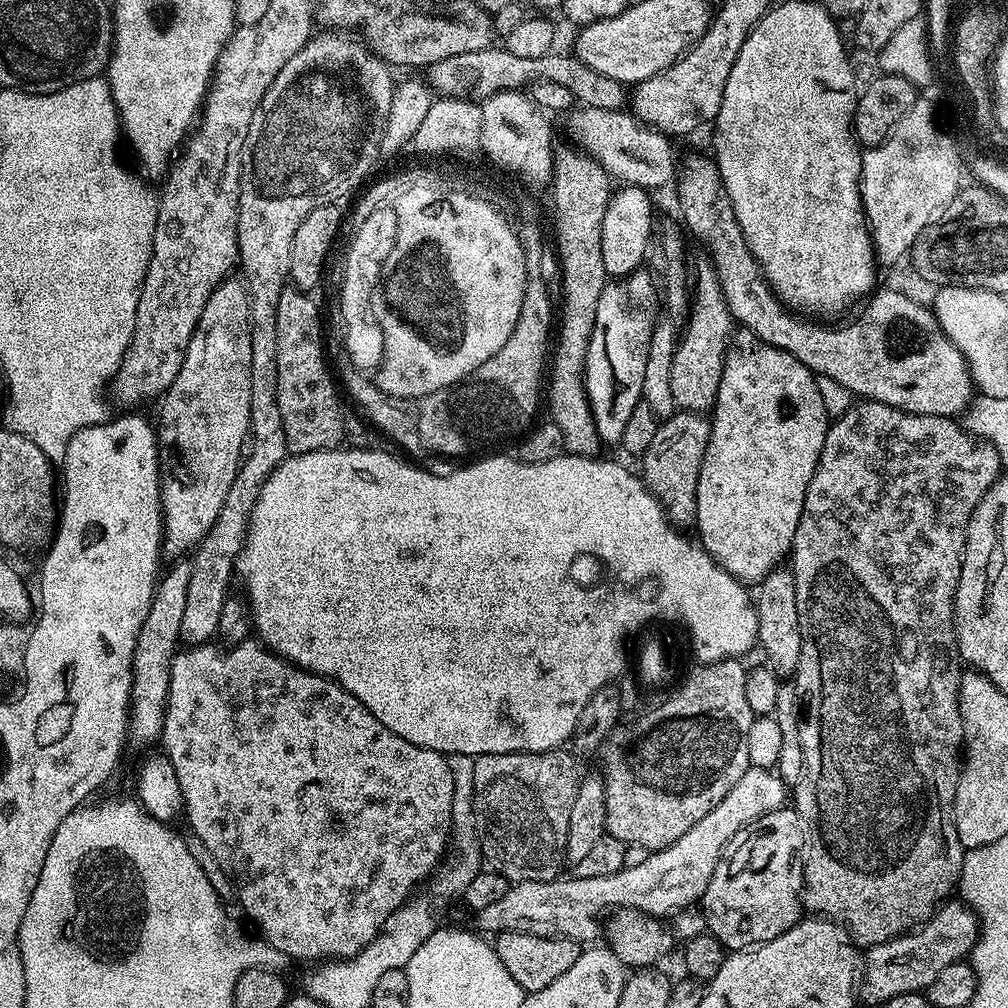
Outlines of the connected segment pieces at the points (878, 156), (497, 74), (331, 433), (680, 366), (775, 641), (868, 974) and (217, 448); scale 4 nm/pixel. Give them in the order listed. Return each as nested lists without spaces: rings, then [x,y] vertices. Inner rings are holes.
[[[924,98],[917,99],[916,104],[910,106],[910,110],[902,114],[902,118],[898,118],[894,130],[890,130],[883,142],[867,149],[860,157],[860,201],[864,207],[864,216],[868,220],[868,231],[872,233],[872,248],[881,265],[896,264],[903,256],[905,259],[911,253],[918,234],[939,217],[944,207],[956,197],[962,187],[957,145],[948,146],[939,132],[934,132],[932,107]]]
[[[489,46],[474,54],[454,54],[454,58],[446,58],[431,65],[426,72],[431,91],[444,98],[483,102],[499,92],[524,90],[539,80],[545,80],[558,82],[558,86],[566,86],[577,105],[615,112],[625,107],[625,85],[619,84],[614,78],[606,78],[606,74],[598,74],[598,70],[590,70],[590,66],[586,66],[573,55],[559,56],[558,51],[552,50],[540,58],[518,58],[505,46],[496,47]]]
[[[288,286],[278,298],[278,410],[282,410],[282,426],[292,454],[337,447],[344,436],[344,412],[336,393],[337,381],[331,371],[328,373],[324,361],[320,308],[308,296],[311,295],[307,291]]]
[[[703,262],[696,268],[696,288],[690,292],[690,311],[687,313],[688,325],[682,328],[674,362],[670,366],[670,391],[674,393],[677,409],[686,412],[711,413],[716,407],[718,382],[722,382],[724,355],[734,335],[734,321],[730,310],[724,304],[722,286],[711,263]]]
[[[777,566],[764,579],[759,581],[754,592],[756,617],[758,618],[759,647],[764,647],[767,667],[776,673],[777,677],[795,677],[796,667],[802,654],[802,634],[798,626],[798,594],[794,586],[794,574],[791,567]],[[760,588],[760,589],[759,589]]]
[[[959,898],[941,903],[936,913],[919,928],[903,936],[873,944],[862,956],[862,971],[858,976],[858,996],[861,1001],[884,1005],[898,994],[924,992],[951,964],[961,963],[971,953],[980,934],[980,922],[975,912]]]
[[[226,278],[217,284],[206,306],[202,306],[202,318],[198,318],[190,346],[186,346],[182,370],[178,370],[178,378],[174,378],[159,401],[160,506],[164,509],[162,552],[165,557],[172,556],[168,558],[180,558],[191,553],[210,526],[214,526],[226,502],[226,494],[230,494],[230,486],[234,486],[236,472],[250,439],[250,302],[248,285],[243,279],[232,279]]]

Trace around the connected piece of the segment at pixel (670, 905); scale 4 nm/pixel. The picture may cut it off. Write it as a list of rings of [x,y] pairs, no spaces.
[[[749,767],[748,772],[742,774],[742,778],[738,778],[738,782],[734,782],[734,790],[730,790],[730,794],[726,794],[726,798],[722,798],[722,802],[718,802],[718,806],[714,806],[714,810],[710,810],[710,814],[706,814],[706,818],[702,818],[702,822],[694,822],[694,826],[690,826],[690,830],[686,834],[682,834],[682,838],[678,838],[678,842],[674,842],[657,852],[649,852],[646,862],[629,864],[622,870],[618,870],[618,874],[610,874],[606,878],[578,878],[573,875],[569,880],[557,878],[550,881],[521,880],[513,883],[506,890],[506,894],[502,894],[502,898],[498,898],[498,902],[493,902],[481,912],[475,913],[474,919],[477,924],[475,927],[477,929],[485,928],[485,930],[480,930],[485,933],[492,932],[491,934],[517,932],[518,934],[534,934],[535,936],[557,936],[577,942],[592,942],[595,941],[592,940],[595,936],[601,935],[602,920],[600,924],[600,915],[607,908],[612,908],[611,910],[633,908],[638,912],[646,912],[650,916],[668,918],[664,916],[670,915],[671,912],[680,912],[683,908],[690,907],[695,900],[697,903],[703,897],[706,886],[714,874],[714,866],[718,866],[720,856],[730,842],[730,838],[734,838],[734,834],[738,834],[746,826],[750,826],[750,822],[785,807],[784,791],[786,791],[786,785],[775,771],[767,768]]]

